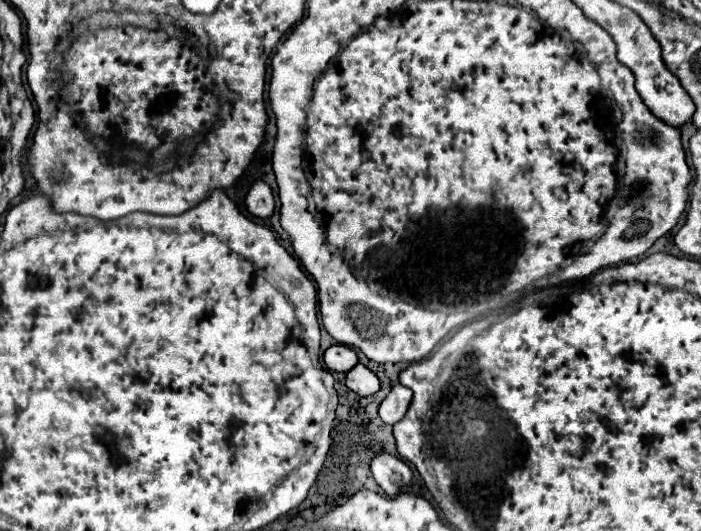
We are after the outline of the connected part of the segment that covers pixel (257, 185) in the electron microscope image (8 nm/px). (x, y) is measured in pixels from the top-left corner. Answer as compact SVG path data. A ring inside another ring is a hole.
M254 181L246 193L246 207L254 217L270 217L274 211L274 197L272 189L264 181Z

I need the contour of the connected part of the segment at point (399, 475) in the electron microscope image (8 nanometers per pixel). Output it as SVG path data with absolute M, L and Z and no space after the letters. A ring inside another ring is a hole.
M386 451L376 453L374 459L372 459L372 463L370 463L370 467L372 467L374 479L384 489L384 493L390 495L390 497L394 497L396 493L400 493L402 485L406 485L406 483L412 481L410 467L402 459L394 457L394 455L386 453Z

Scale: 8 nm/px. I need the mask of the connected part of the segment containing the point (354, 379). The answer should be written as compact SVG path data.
M358 363L354 369L350 369L346 373L346 385L348 385L348 389L352 389L360 397L374 395L380 389L378 377L368 367L364 367L362 363Z

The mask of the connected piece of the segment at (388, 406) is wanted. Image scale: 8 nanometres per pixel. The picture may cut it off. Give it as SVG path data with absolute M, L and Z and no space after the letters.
M396 385L396 387L388 393L388 397L380 403L380 409L378 409L380 419L382 419L384 423L390 423L390 425L398 423L398 421L406 415L410 401L412 401L412 391L406 389L404 385Z

